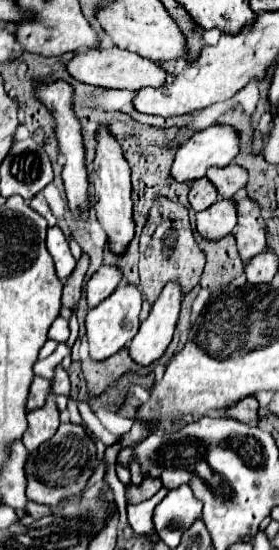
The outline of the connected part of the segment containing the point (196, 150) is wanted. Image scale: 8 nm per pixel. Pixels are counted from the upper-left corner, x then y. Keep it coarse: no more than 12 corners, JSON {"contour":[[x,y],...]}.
{"contour":[[211,125],[177,149],[177,181],[205,177],[237,155],[239,131]]}

